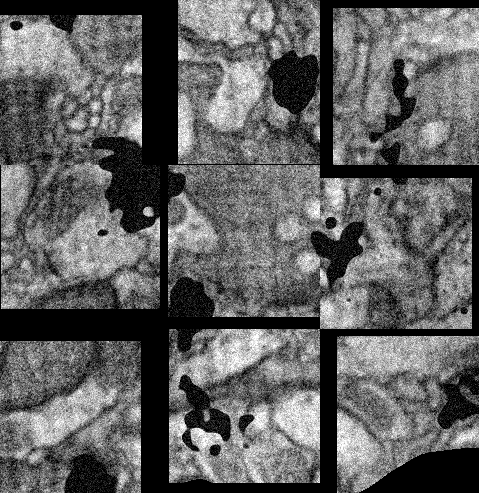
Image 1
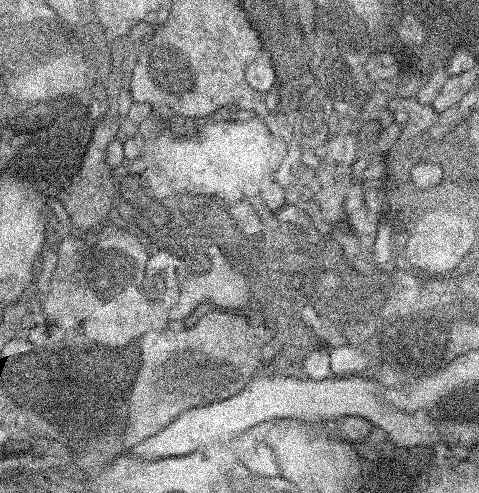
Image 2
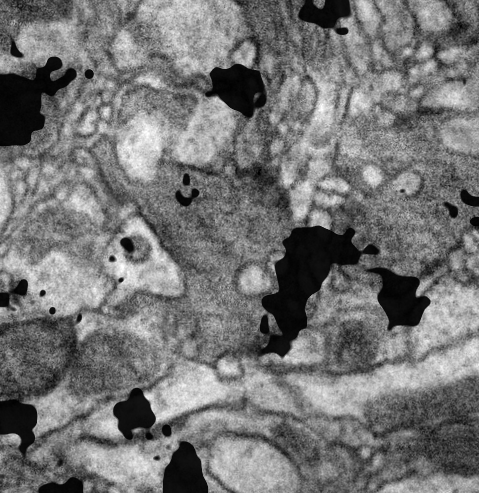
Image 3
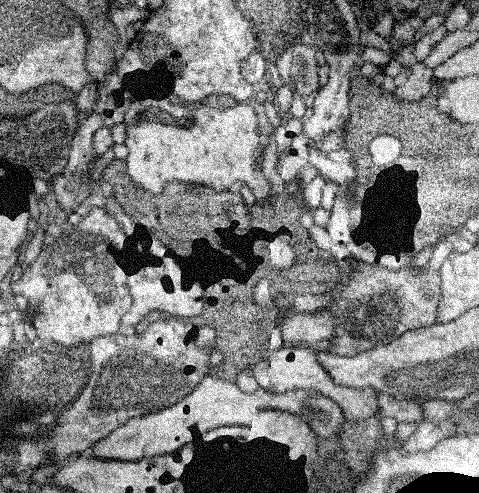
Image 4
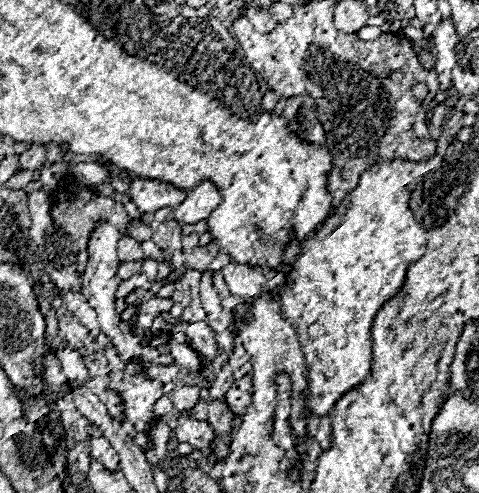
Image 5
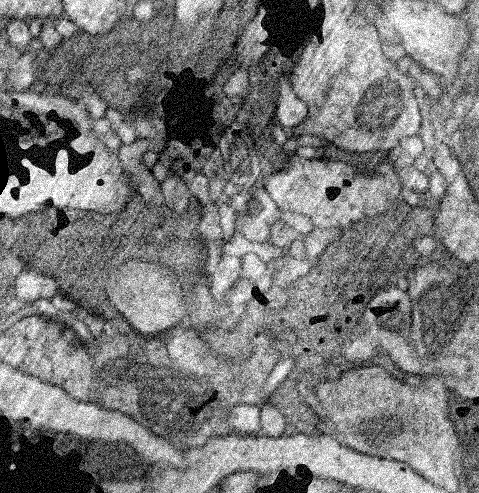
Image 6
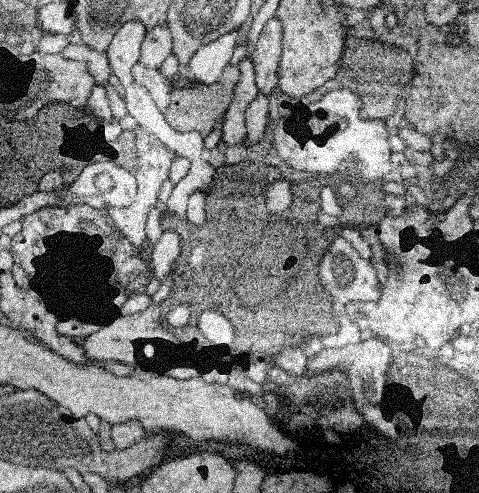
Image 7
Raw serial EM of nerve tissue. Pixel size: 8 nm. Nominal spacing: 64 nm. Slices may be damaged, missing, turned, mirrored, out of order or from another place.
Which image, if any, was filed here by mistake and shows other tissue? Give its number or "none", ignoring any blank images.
5

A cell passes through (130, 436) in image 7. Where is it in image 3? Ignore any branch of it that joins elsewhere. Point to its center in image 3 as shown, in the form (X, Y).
(352, 435)

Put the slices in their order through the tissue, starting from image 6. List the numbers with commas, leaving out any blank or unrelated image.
6, 2, 4, 3, 1, 7

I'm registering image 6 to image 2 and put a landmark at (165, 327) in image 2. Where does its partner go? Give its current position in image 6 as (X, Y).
(423, 380)

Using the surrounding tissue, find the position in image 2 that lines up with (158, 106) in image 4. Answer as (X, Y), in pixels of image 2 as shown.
(169, 119)

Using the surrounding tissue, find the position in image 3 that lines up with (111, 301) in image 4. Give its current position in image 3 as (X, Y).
(94, 280)

